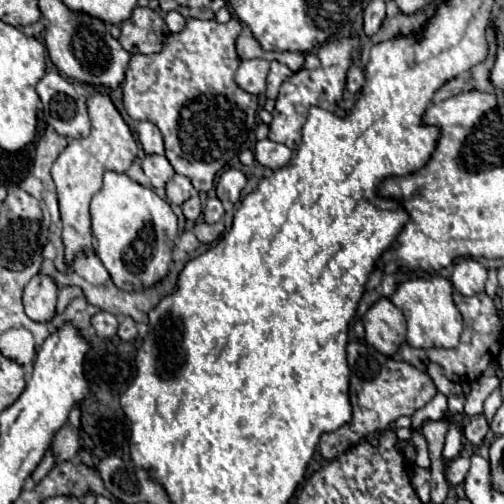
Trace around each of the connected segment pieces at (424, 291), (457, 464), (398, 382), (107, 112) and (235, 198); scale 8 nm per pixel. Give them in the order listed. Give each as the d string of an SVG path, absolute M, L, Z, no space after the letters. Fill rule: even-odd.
M442 275L416 277L400 283L390 301L402 309L408 323L408 343L412 347L446 347L452 349L460 341L462 315L452 301L452 283Z
M466 457L452 459L448 463L448 467L446 467L446 479L448 479L448 483L452 483L454 487L460 485L460 483L464 483L464 477L466 477L468 469L470 469L470 459L466 459Z
M348 343L348 365L350 365L350 405L352 405L352 421L340 427L338 431L326 433L320 437L320 453L326 459L336 459L336 455L344 453L348 447L362 441L362 437L370 433L378 433L388 429L400 415L410 417L414 411L424 407L436 393L434 381L428 373L406 361L394 361L372 349L368 343Z
M92 93L86 101L88 117L92 131L88 137L72 139L68 147L60 153L60 157L52 165L52 179L58 191L60 215L62 215L62 237L66 245L66 261L72 263L76 253L92 247L92 231L90 231L90 199L102 187L102 175L106 169L112 171L128 171L130 163L136 157L136 141L130 133L130 127L114 107L112 99L104 93Z
M226 169L216 185L216 195L222 201L238 203L244 185L246 185L246 175L240 169Z

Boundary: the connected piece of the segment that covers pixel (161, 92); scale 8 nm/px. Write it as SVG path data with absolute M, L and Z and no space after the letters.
M188 19L184 31L170 35L160 53L132 55L126 79L122 83L124 107L128 115L136 121L152 121L162 131L166 157L172 163L174 171L188 177L194 189L204 193L214 189L216 173L228 165L228 161L232 159L232 151L240 151L248 137L248 131L252 131L256 123L258 97L242 91L234 81L236 69L240 65L240 57L234 49L238 35L238 19L232 19L226 25L218 21Z

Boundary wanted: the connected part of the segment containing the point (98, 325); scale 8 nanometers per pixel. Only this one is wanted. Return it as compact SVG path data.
M104 311L96 313L96 315L92 317L92 325L94 325L98 337L116 337L118 319L116 319L116 315L112 315L112 313L104 313Z

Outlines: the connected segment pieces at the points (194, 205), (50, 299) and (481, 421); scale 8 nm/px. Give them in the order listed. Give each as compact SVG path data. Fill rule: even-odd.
M190 197L188 201L184 201L182 211L184 211L184 217L186 217L188 221L198 221L200 215L202 215L202 203L200 203L200 197Z
M38 273L24 289L24 309L32 321L48 321L56 313L58 287L52 277Z
M482 413L470 418L470 423L464 429L464 436L474 445L480 445L489 430L489 425Z

